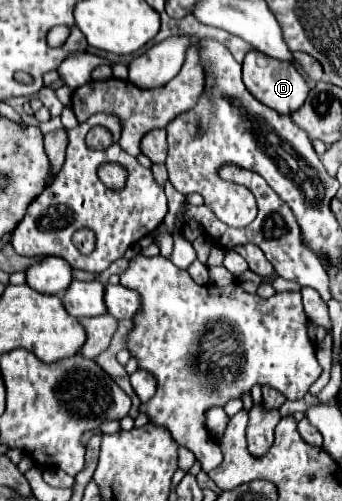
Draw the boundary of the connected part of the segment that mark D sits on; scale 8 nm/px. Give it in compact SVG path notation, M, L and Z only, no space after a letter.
M255 49L245 55L243 83L253 93L253 97L257 97L261 103L265 103L271 109L281 111L281 113L293 113L295 109L299 109L303 105L303 101L307 99L307 93L309 93L305 77L299 73L299 69L293 63L273 59L273 57L269 57L261 51L255 51Z

